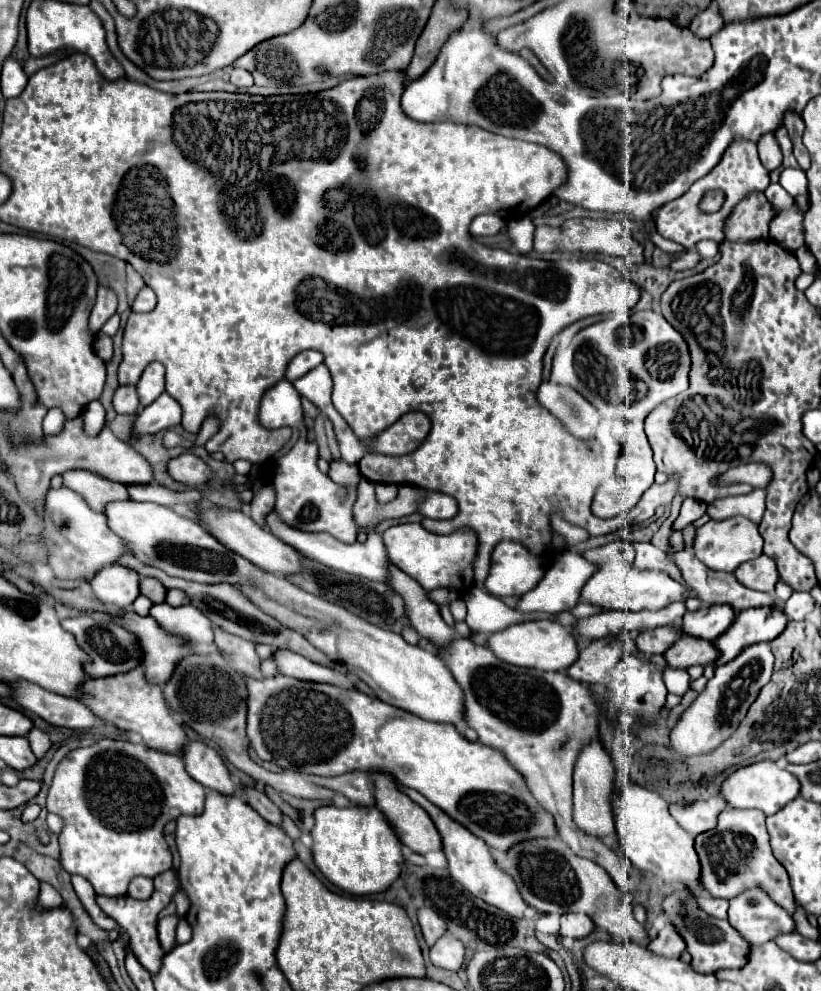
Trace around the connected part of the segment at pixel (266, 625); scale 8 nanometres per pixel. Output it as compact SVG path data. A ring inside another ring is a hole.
M124 555L120 561L120 565L124 567L130 567L132 571L136 571L138 575L142 577L156 577L160 579L160 583L164 583L164 587L176 587L176 589L182 589L186 595L188 595L188 601L190 605L194 605L196 609L202 611L202 615L206 615L210 621L212 621L212 627L218 627L222 631L228 631L232 635L238 635L242 639L248 639L252 643L268 643L272 647L278 647L278 649L290 649L314 663L322 663L322 665L332 665L332 667L338 667L336 663L332 663L326 655L322 655L318 649L314 649L304 637L296 635L296 631L280 625L280 621L272 619L272 615L260 611L260 607L256 607L250 599L244 599L244 595L240 595L240 589L236 587L230 587L226 583L220 583L220 585L204 585L204 583L192 583L192 581L184 581L184 579L176 579L176 577L168 577L164 575L164 571L156 569L156 567L148 567L144 563L140 563L134 555Z

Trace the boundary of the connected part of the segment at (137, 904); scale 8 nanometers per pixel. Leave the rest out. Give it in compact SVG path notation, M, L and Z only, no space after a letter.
M164 871L160 875L154 877L154 893L150 899L142 901L142 899L132 899L128 895L120 895L120 897L106 897L106 895L98 895L96 901L100 905L100 909L110 915L112 919L118 921L120 927L124 927L130 939L130 948L134 955L145 969L150 969L150 973L156 973L162 961L162 947L158 943L158 935L156 935L156 925L158 925L158 913L162 911L162 907L166 907L172 899L172 895L176 893L176 873L174 871Z

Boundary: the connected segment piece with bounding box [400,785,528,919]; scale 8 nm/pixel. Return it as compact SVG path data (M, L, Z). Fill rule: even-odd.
M400 785L400 789L412 799L416 801L422 809L426 809L426 813L430 815L430 819L434 821L440 837L442 837L442 849L444 849L444 855L448 859L448 871L450 871L450 877L456 879L466 891L472 891L472 895L476 895L478 899L484 899L486 903L492 903L494 907L500 907L504 913L520 919L524 917L524 911L526 911L526 903L524 899L520 899L520 893L516 891L516 883L512 883L512 877L510 875L504 875L504 871L500 871L500 867L496 865L488 845L478 839L476 835L472 835L466 827L460 827L460 823L456 823L454 819L450 819L444 811L440 811L436 805L432 805L428 799L424 799L424 795L420 795L418 791L414 789L408 789L404 785Z

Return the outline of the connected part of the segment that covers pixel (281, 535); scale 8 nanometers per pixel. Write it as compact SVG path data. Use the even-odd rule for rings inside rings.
M270 513L266 517L266 529L272 531L278 539L282 539L284 543L292 545L294 549L298 549L304 557L308 559L314 559L318 563L324 563L326 567L332 567L336 571L344 571L344 573L352 573L352 575L360 575L360 577L366 577L366 579L372 579L372 581L382 581L386 583L386 563L390 561L386 551L384 551L384 543L382 543L382 537L378 533L374 533L374 527L368 527L368 539L364 543L352 543L352 545L346 545L346 543L340 543L336 541L332 535L328 533L304 533L304 531L298 531L298 529L292 529L288 527L286 523L282 523L278 519L276 513Z

